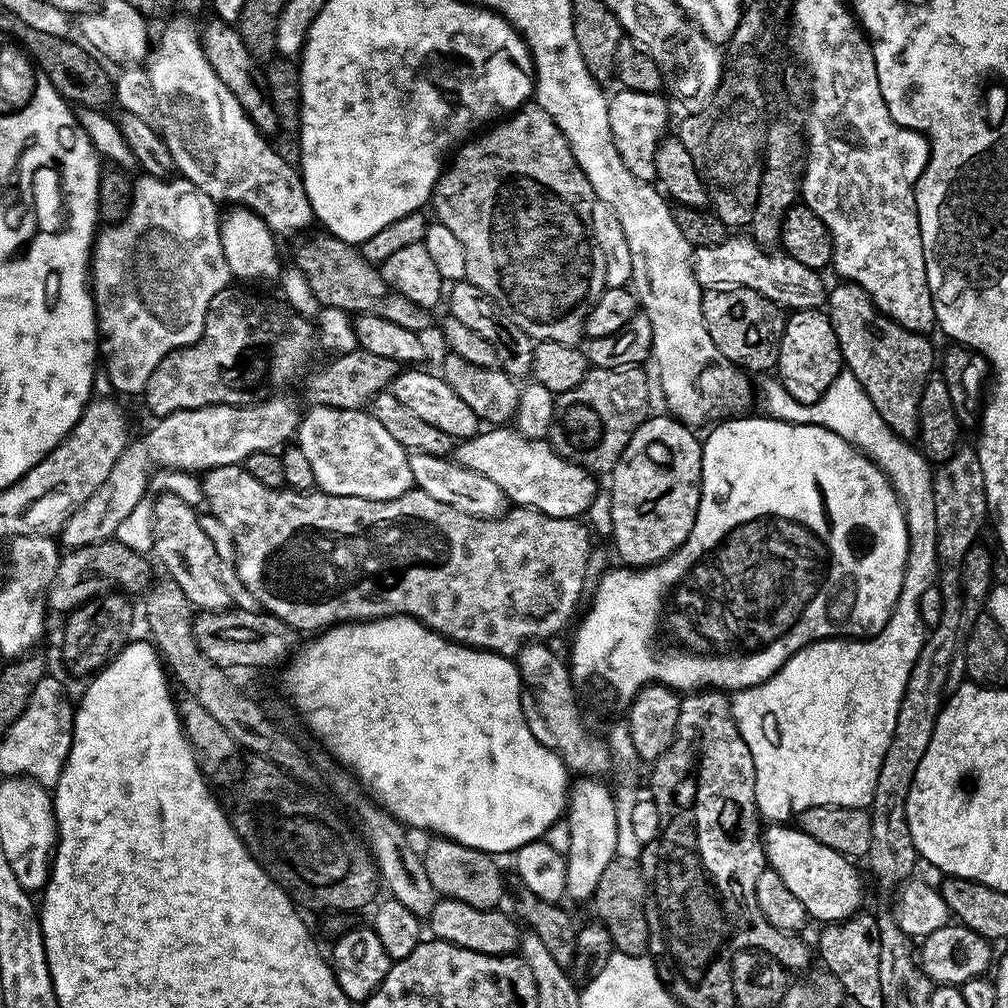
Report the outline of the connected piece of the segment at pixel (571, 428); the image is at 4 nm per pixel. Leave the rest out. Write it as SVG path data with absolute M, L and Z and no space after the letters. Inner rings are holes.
M640 366L631 368L594 368L589 367L588 373L574 386L574 390L566 390L555 397L552 423L549 426L547 441L552 449L562 458L573 460L587 472L593 474L611 473L612 467L618 462L622 450L626 450L626 442L638 430L643 420L650 415L648 409L648 376Z

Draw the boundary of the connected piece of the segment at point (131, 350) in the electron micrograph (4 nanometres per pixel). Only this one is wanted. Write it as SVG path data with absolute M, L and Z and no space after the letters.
M137 175L132 185L132 201L122 222L117 223L116 232L112 228L101 227L92 242L92 259L90 261L90 287L92 301L96 304L96 330L98 333L98 356L102 361L102 368L108 372L113 389L120 392L143 393L150 374L154 374L154 366L166 358L166 354L175 352L177 348L185 348L199 338L204 329L206 314L210 306L210 298L222 289L229 287L233 274L227 265L223 254L222 238L220 237L221 213L216 213L217 205L205 192L198 190L190 181L183 178L169 178L159 180L153 176Z

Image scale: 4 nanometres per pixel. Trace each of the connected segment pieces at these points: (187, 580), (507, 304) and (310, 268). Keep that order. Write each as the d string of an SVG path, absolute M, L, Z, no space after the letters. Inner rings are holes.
M161 494L155 497L153 503L153 546L151 551L160 559L160 564L165 568L167 575L178 586L182 586L182 594L192 603L193 609L205 612L219 612L229 607L230 601L226 587L222 584L220 569L216 558L214 545L210 542L209 535L199 525L197 509L171 494Z
M529 102L524 107L516 109L507 118L493 123L489 128L492 129L485 136L473 135L455 149L454 155L447 161L444 171L441 172L434 186L430 208L436 211L435 219L438 223L449 228L458 237L458 242L462 242L462 250L466 250L466 280L489 295L515 326L521 327L536 342L553 340L563 344L579 345L585 339L586 318L606 287L604 282L606 262L602 258L602 246L598 246L592 229L594 197L590 182L578 166L562 130L558 130L554 118L550 118L550 114L546 114L546 110L542 110L539 104Z
M319 234L296 252L295 267L302 270L306 282L310 282L310 290L314 290L314 298L326 308L337 308L349 314L374 314L378 318L386 318L386 322L398 322L398 326L406 326L411 332L427 333L432 320L429 309L414 306L410 298L402 298L385 282L379 267L365 258L359 247L342 242L336 236Z

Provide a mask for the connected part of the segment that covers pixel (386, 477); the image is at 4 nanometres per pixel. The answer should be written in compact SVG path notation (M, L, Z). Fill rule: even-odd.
M312 406L309 409L308 413L305 411L300 417L298 447L302 450L302 454L306 454L310 466L314 466L314 478L316 479L316 488L319 491L327 492L330 496L353 496L354 498L366 498L367 500L389 500L412 491L414 481L408 461L409 453L398 442L394 442L393 436L386 430L386 426L382 426L382 422L378 422L378 418L374 418L371 411L358 408L322 408L319 406Z

